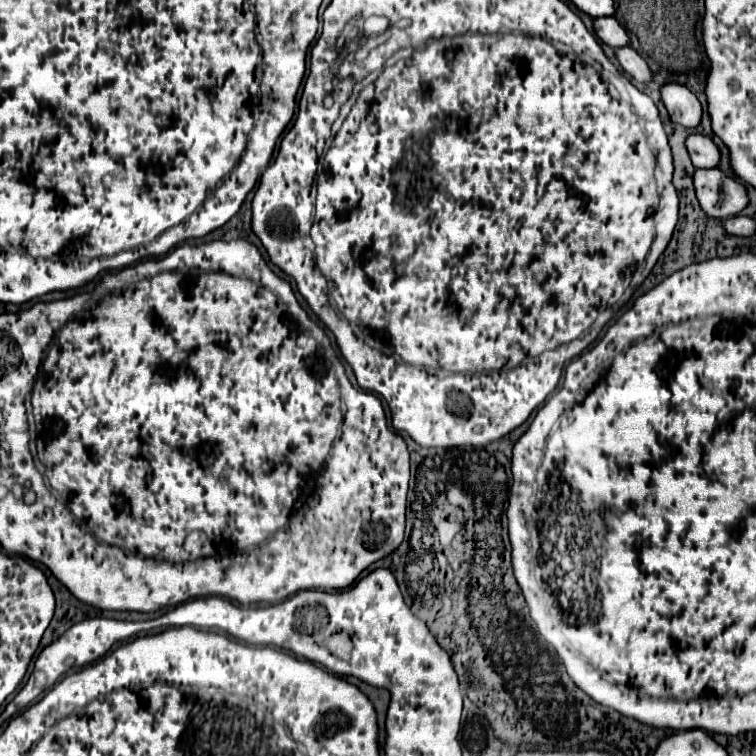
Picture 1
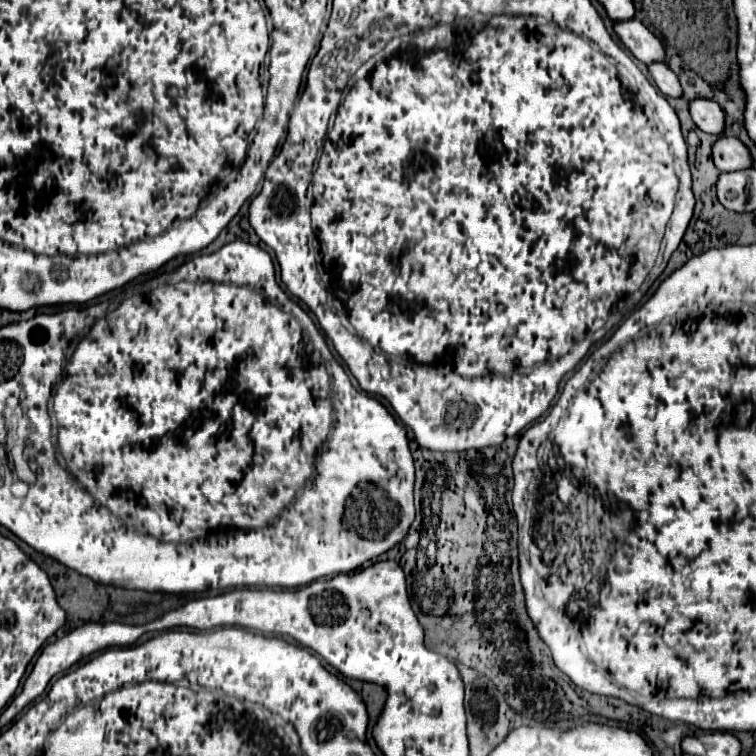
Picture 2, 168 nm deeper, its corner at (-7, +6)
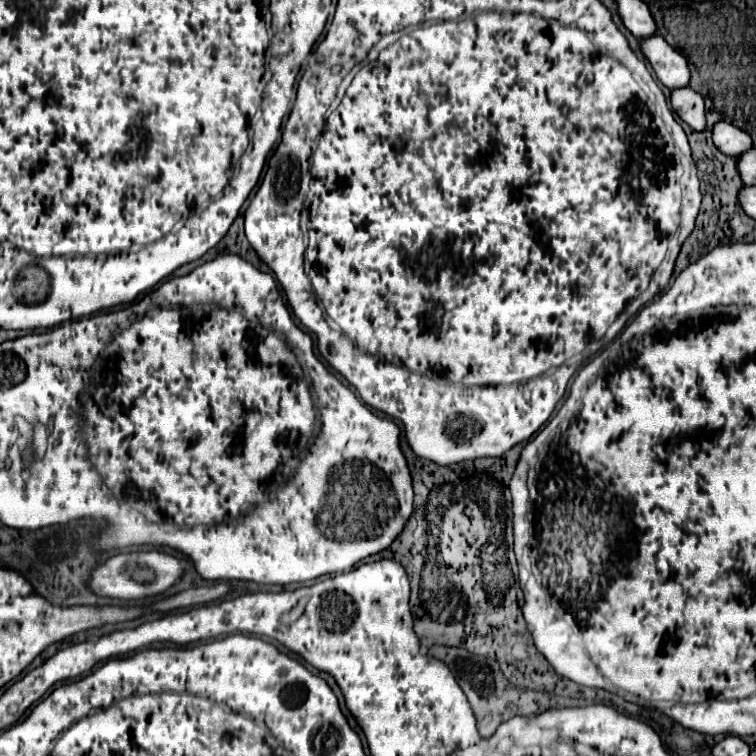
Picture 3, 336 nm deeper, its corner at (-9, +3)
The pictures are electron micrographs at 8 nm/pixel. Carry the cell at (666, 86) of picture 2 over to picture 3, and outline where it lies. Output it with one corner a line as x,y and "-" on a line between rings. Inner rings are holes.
684,87
682,91
672,91
672,107
680,115
684,123
688,123
694,131
702,133
706,129
706,111
704,99
700,93

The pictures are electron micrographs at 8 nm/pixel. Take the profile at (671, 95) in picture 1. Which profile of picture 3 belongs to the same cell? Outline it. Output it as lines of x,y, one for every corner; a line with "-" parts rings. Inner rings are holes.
722,121
722,123
716,123
714,129
712,129
712,139
714,139
714,145
724,153
724,155
730,155
730,157
738,157
742,153
746,153
748,149
752,149
752,139
748,133
744,133
742,129

